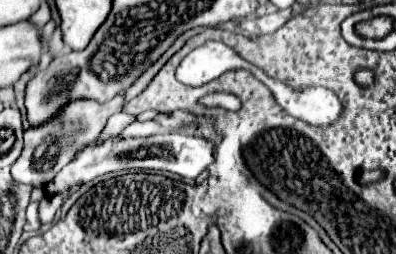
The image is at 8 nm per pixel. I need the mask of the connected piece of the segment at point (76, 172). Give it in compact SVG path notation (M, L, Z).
M159 134L151 138L133 138L133 140L121 140L117 136L109 138L101 146L89 144L75 160L71 160L55 178L53 182L47 184L49 196L63 192L67 188L73 188L75 184L89 182L101 174L115 172L115 170L161 170L161 172L173 172L183 178L195 180L207 164L211 164L213 156L213 144L197 138L197 136L187 136L187 134Z

